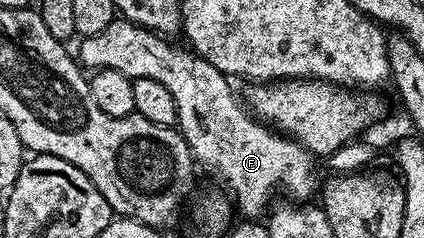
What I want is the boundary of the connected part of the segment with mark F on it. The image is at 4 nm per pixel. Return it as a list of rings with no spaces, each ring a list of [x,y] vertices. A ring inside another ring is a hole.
[[[114,19],[107,27],[103,27],[103,31],[99,31],[99,35],[91,35],[80,42],[81,57],[79,53],[79,61],[89,71],[98,69],[123,71],[123,75],[131,78],[155,79],[157,82],[163,83],[163,87],[167,87],[167,91],[171,91],[171,99],[175,99],[176,128],[185,136],[185,141],[189,145],[189,150],[193,152],[194,158],[200,164],[202,161],[206,171],[214,173],[229,188],[228,196],[231,198],[236,212],[238,209],[242,213],[242,218],[264,218],[270,208],[269,200],[277,192],[286,193],[289,196],[286,198],[297,203],[305,203],[316,198],[319,193],[318,158],[314,154],[308,153],[292,137],[286,137],[258,121],[243,104],[242,98],[238,94],[238,98],[233,94],[233,89],[229,86],[230,78],[226,74],[220,73],[211,63],[207,63],[207,59],[203,59],[199,54],[193,52],[192,48],[180,49],[179,46],[172,45],[169,41],[172,40],[168,36],[152,33],[149,29],[139,27],[124,19]]]

